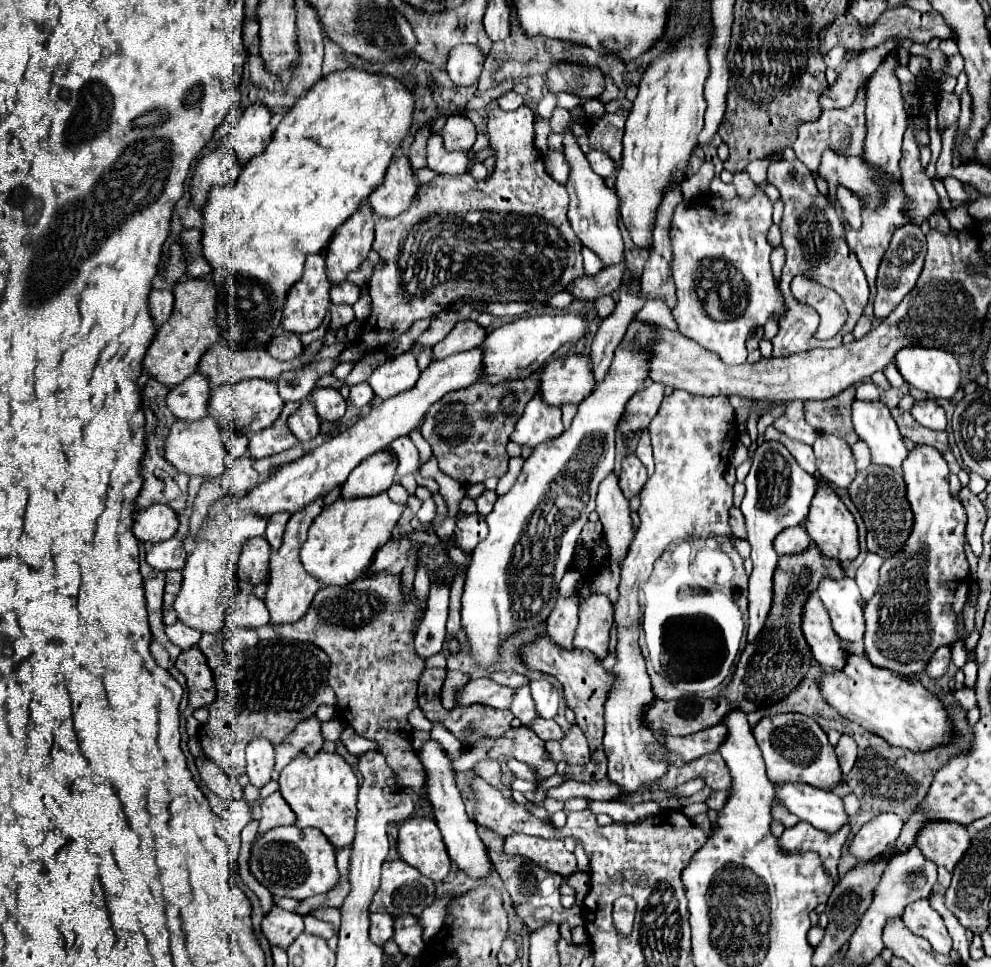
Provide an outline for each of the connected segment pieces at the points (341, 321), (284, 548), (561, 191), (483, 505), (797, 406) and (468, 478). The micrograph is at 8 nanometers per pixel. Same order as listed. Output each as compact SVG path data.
M330 304L330 312L332 312L332 322L330 322L330 330L348 326L350 322L354 322L354 310L348 304Z
M316 498L316 502L310 502L304 510L294 512L286 524L284 542L282 542L280 550L276 554L272 554L272 558L270 558L270 582L268 582L266 600L264 600L266 608L270 612L270 624L294 624L294 622L298 622L306 614L314 594L320 590L320 582L304 570L298 550L304 544L306 532L308 532L312 520L320 514L322 506L324 506L322 498Z
M522 106L522 110L516 110L516 112L504 112L500 108L490 110L490 114L488 114L488 140L490 140L490 146L492 146L494 156L496 156L496 166L494 166L494 172L486 180L478 182L468 172L466 174L456 174L456 176L436 176L430 184L418 188L418 192L416 192L416 196L412 200L412 206L406 212L398 214L396 218L378 218L378 222L376 222L376 240L372 244L372 250L378 252L380 262L374 268L374 274L370 278L370 288L368 288L368 294L372 298L372 314L366 320L366 324L368 324L366 326L366 340L358 340L358 342L354 342L352 348L344 350L338 356L342 362L348 362L352 358L362 356L368 348L380 348L380 346L390 344L400 334L404 334L412 326L412 322L416 318L432 318L438 312L438 306L450 306L458 298L468 298L472 294L468 286L482 286L482 298L488 298L490 302L510 302L510 300L516 300L518 298L518 286L520 286L520 300L522 302L528 302L528 300L544 302L550 296L566 290L566 286L574 278L578 278L578 276L584 274L582 266L566 266L566 256L570 260L570 256L580 254L582 248L578 248L580 240L574 236L574 232L570 228L570 222L566 218L566 212L568 212L568 192L566 192L564 186L560 186L560 184L552 182L552 178L548 178L548 174L544 170L542 154L534 146L532 120L534 120L534 116L532 116L532 112L526 106Z
M486 490L478 499L475 500L477 511L481 516L488 515L497 500L497 495L493 490Z
M786 402L784 414L774 420L774 428L778 432L784 432L788 438L796 438L806 444L814 444L820 436L812 426L806 422L804 416L804 402Z
M542 370L520 382L500 382L500 386L476 386L474 382L464 390L448 392L428 410L422 424L422 436L432 446L444 474L456 478L462 486L506 474L510 460L506 454L506 444L520 414L524 412L524 406L538 392L540 372Z

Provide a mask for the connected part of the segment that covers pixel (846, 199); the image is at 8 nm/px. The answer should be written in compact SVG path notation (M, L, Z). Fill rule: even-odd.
M840 188L838 190L838 204L842 208L842 216L844 220L850 224L850 228L860 228L860 200L850 194L848 190Z

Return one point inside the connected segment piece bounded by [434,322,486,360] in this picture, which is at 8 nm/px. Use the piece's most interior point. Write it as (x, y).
(466, 335)

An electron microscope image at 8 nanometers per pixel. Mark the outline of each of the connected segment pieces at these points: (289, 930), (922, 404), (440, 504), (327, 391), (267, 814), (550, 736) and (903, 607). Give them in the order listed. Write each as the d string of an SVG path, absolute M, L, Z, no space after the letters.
M272 908L262 920L262 934L270 946L288 948L304 932L304 922L296 912L286 912L282 908Z
M918 400L910 412L920 426L926 426L930 430L946 430L944 408L940 408L934 400Z
M439 492L433 493L431 497L437 505L437 514L433 519L435 534L444 542L449 542L449 538L454 533L456 519L446 516L447 505Z
M314 388L310 398L322 420L328 420L328 422L338 420L346 412L346 400L336 388Z
M278 792L264 798L260 804L260 810L262 810L262 818L258 826L258 836L266 834L276 826L286 826L296 822L296 816L292 816L292 810L288 810L288 804Z
M532 720L528 728L534 730L542 740L560 740L564 734L554 720Z
M916 446L908 452L902 470L914 524L904 546L880 568L880 586L864 610L864 644L874 666L916 676L940 646L968 638L968 632L958 630L956 624L970 590L970 566L964 550L966 510L950 492L950 470L942 454L930 446Z

